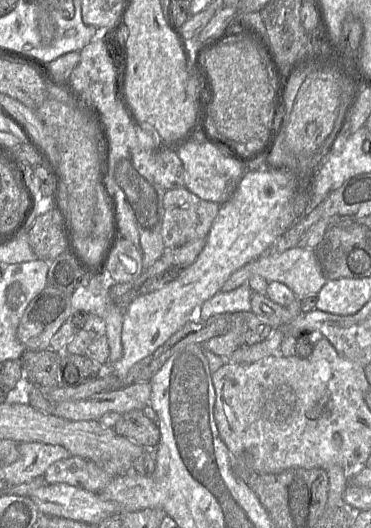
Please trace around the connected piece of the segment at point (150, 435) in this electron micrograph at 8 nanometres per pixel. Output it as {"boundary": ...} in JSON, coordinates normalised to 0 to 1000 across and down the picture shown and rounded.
{"boundary":[[[353,777],[326,784],[326,794],[305,814],[391,850],[418,850],[431,833],[426,805],[399,794],[380,777]]]}

